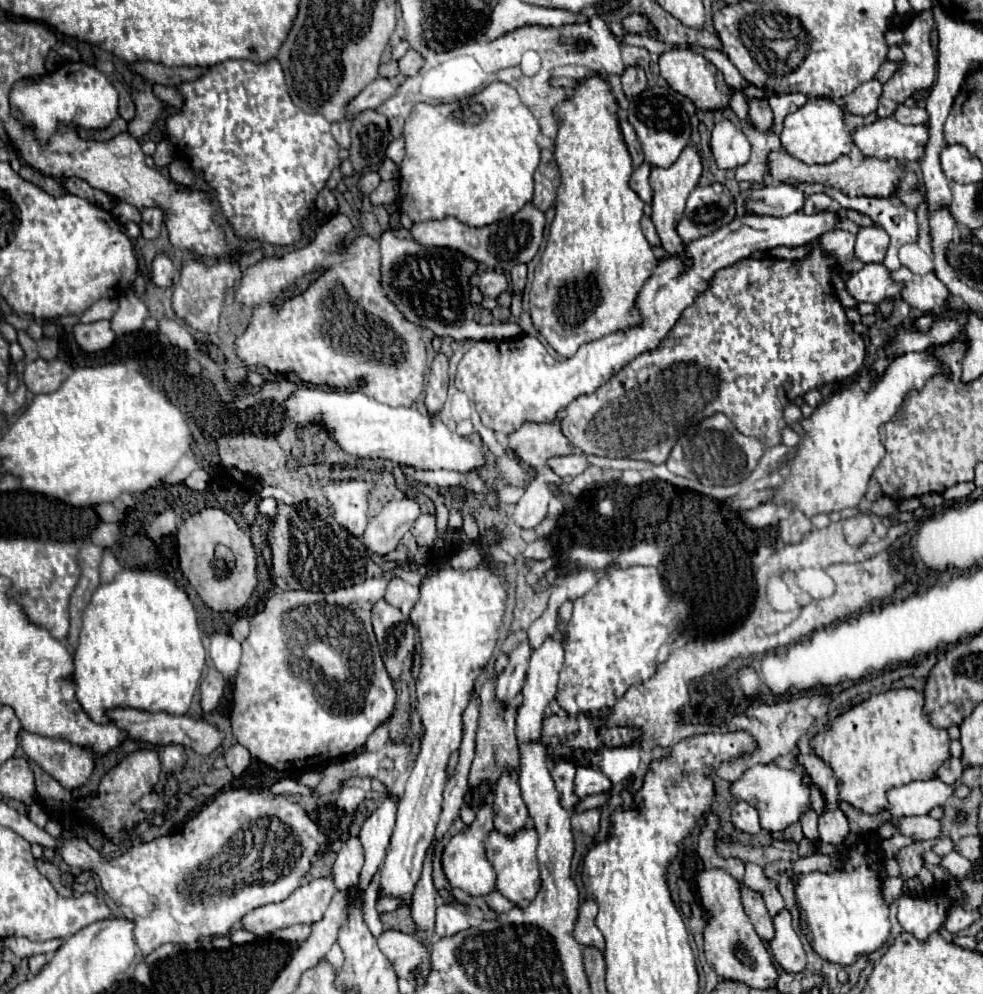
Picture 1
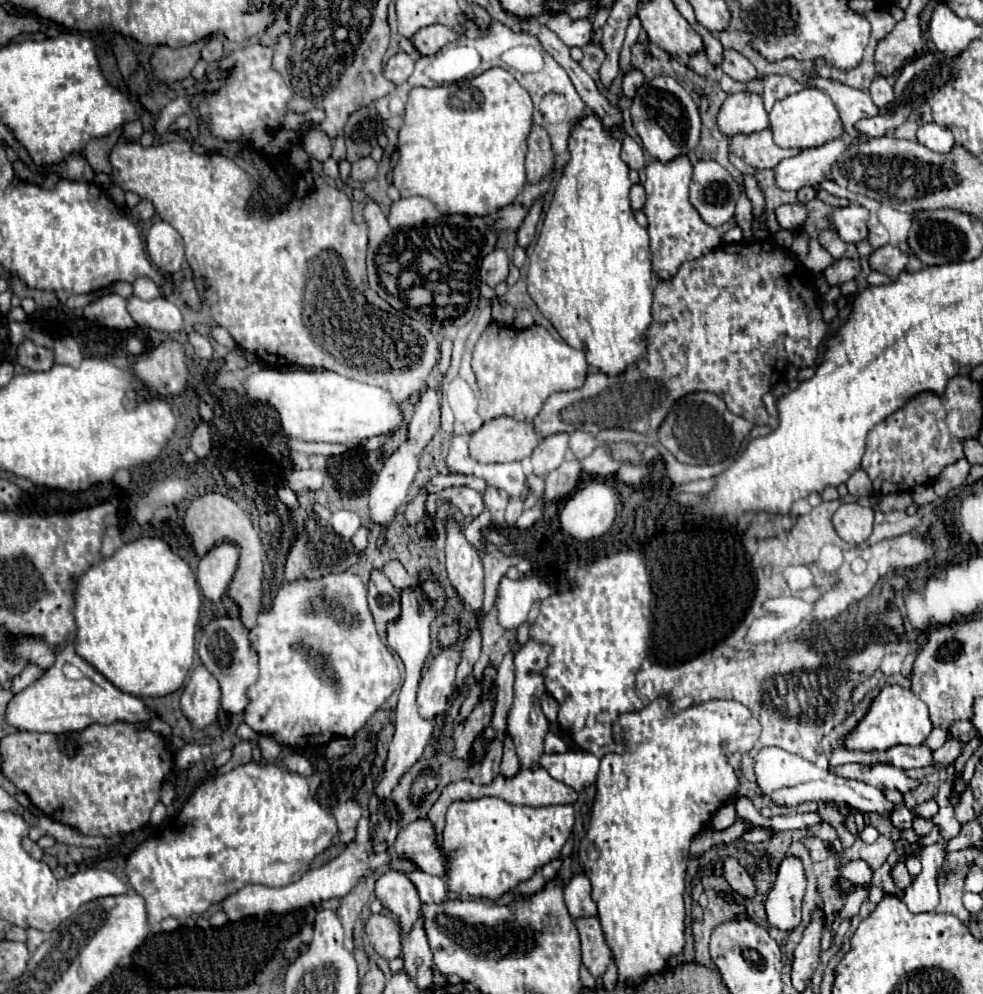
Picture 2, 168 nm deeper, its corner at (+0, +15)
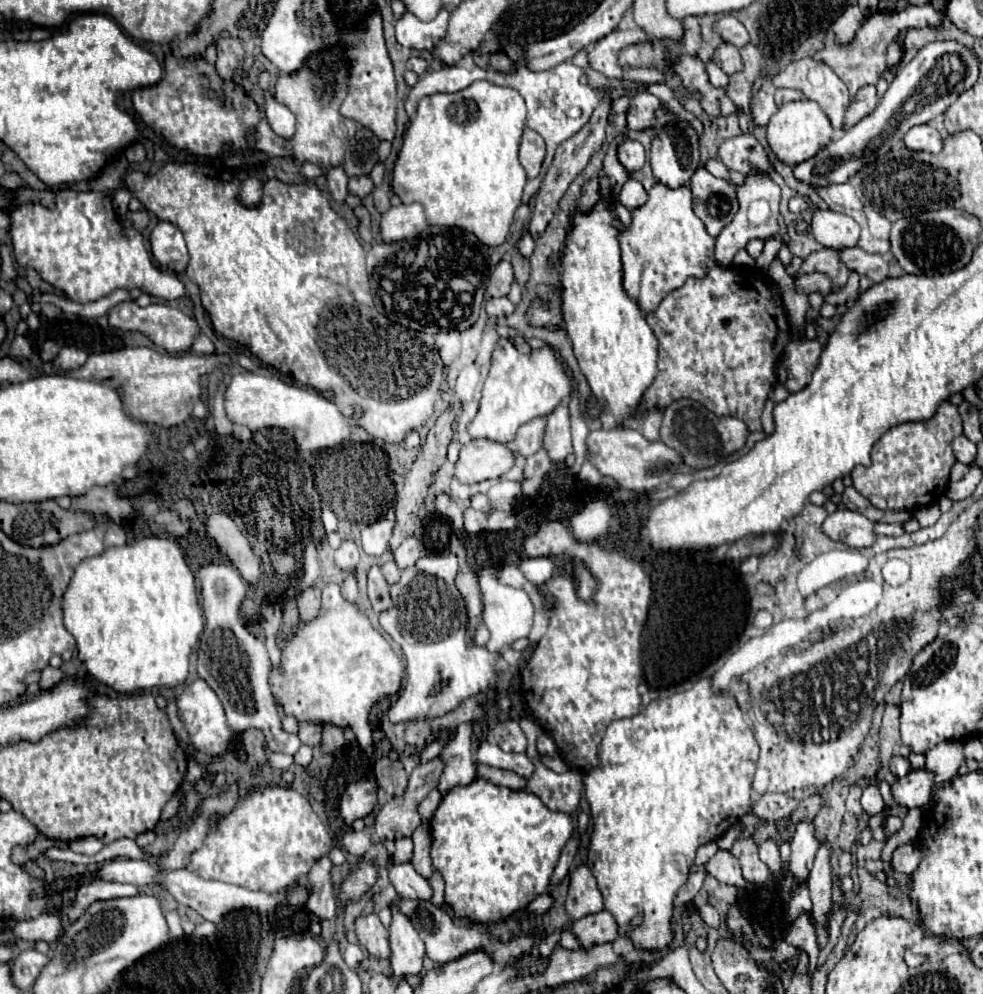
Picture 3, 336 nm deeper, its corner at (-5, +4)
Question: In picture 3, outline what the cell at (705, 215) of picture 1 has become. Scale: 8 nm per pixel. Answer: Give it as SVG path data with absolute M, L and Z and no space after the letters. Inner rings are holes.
M700 166L690 178L690 190L694 200L694 214L704 222L706 232L716 238L738 212L736 188Z

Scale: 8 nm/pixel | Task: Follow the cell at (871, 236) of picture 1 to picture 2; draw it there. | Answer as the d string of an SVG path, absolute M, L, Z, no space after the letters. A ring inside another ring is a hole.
M849 205L833 211L833 227L839 233L839 237L847 243L859 243L869 239L867 219L869 213L861 205Z

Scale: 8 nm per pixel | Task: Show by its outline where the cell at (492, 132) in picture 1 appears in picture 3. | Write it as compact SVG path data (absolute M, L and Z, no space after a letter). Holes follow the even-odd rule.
M474 82L454 94L432 94L422 98L394 164L394 194L398 194L404 204L422 204L426 220L432 226L456 226L476 234L476 238L486 246L500 246L506 240L516 208L522 204L526 172L518 162L518 146L524 126L526 104L512 88L494 86L490 82Z

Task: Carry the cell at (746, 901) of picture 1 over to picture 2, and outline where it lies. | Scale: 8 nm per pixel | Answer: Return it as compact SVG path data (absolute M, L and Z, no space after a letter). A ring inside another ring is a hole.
M735 857L725 859L725 879L729 881L729 885L733 887L733 891L737 891L739 895L753 899L755 897L755 883L753 877L749 875L747 867L743 867Z

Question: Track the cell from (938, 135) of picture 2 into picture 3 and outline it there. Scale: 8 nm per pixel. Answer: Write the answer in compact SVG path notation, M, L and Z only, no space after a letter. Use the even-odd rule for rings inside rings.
M920 124L916 128L910 128L904 134L904 144L908 150L926 150L926 152L940 152L942 148L942 136L938 130L934 130L928 124Z

